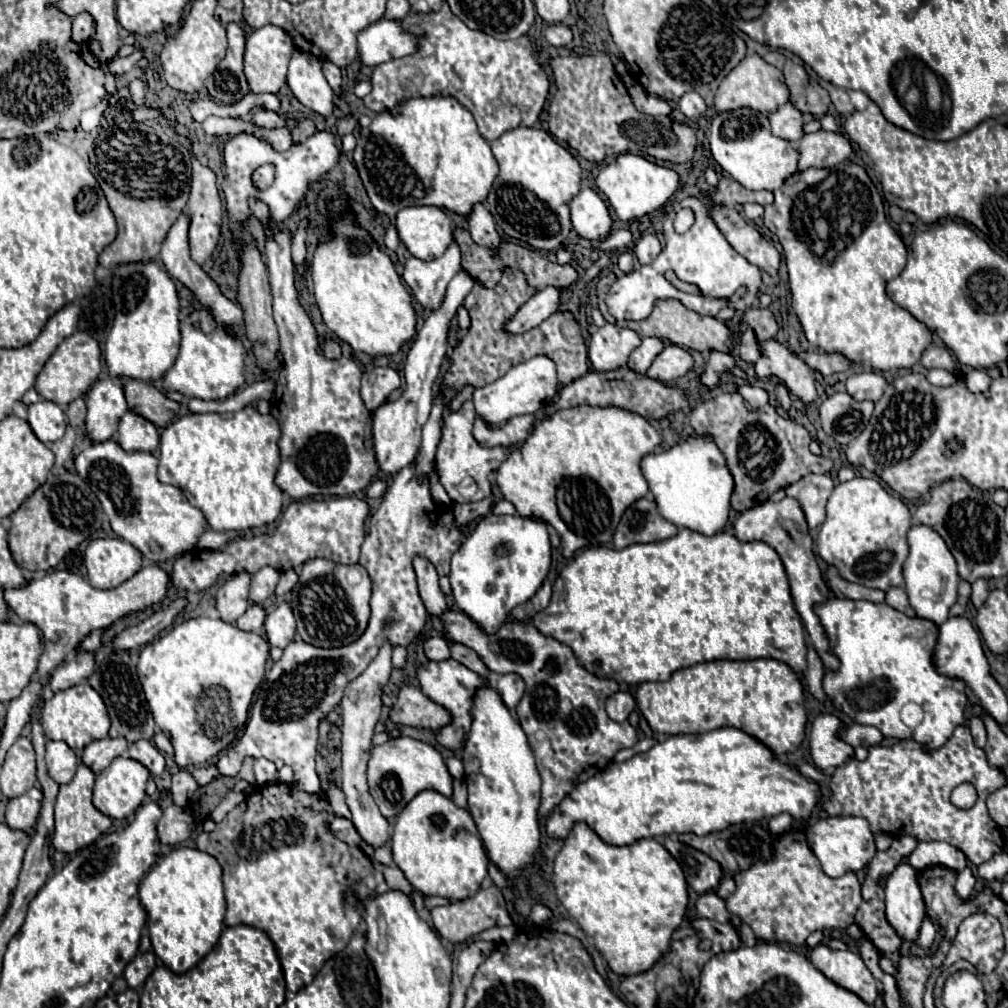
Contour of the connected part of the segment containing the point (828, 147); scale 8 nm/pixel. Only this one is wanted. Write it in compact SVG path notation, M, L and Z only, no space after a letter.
M817 130L805 134L799 142L799 170L807 168L831 168L851 156L851 142L839 132Z

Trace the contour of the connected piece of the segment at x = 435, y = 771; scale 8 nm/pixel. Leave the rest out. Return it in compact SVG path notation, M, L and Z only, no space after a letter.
M399 736L395 740L371 748L371 758L367 764L367 782L369 782L369 792L375 804L379 806L381 814L385 818L393 818L421 790L435 790L441 792L443 796L451 796L453 778L449 776L441 754L433 746L421 740Z

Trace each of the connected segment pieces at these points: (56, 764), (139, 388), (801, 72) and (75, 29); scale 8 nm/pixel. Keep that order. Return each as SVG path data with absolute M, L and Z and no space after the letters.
M47 742L47 772L57 784L67 784L73 780L75 770L77 770L77 756L75 752L65 746L65 742Z
M129 380L129 382L125 382L123 390L125 390L125 400L129 404L129 410L133 410L137 416L143 416L145 420L153 422L159 428L167 426L179 410L177 402L169 400L165 394L161 394L151 384L145 384L139 380Z
M787 62L783 68L783 74L789 86L793 106L797 106L803 114L821 118L831 104L827 90L823 90L817 82L813 82L805 72L805 68L795 62Z
M83 12L73 18L72 36L75 42L83 42L91 37L95 32L93 17L88 12Z

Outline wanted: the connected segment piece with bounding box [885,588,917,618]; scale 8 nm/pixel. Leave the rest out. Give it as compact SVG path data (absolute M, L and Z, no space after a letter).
M893 588L893 590L889 590L889 592L887 592L887 598L885 598L885 604L889 604L891 608L903 612L903 614L909 616L909 618L915 618L915 616L917 616L915 610L911 608L911 604L909 604L909 600L907 600L907 592L905 592L903 588Z

